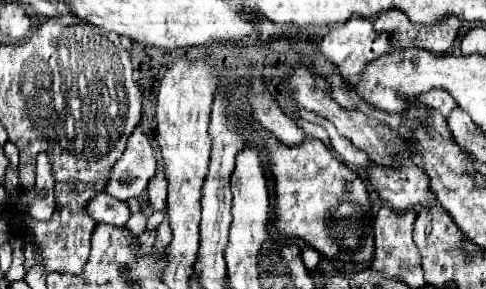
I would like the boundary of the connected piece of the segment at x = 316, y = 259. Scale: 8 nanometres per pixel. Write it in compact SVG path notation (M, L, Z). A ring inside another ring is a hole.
M305 248L305 250L301 252L301 258L303 258L305 268L307 268L309 272L315 272L317 266L319 266L319 262L321 262L321 254L315 252L315 250L311 250L311 248Z

